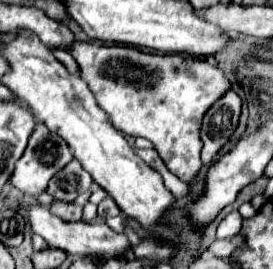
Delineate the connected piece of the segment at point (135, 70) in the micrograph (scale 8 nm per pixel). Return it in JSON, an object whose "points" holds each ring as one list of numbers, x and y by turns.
{"points":[[75,43,71,55,81,67,97,105,121,133,145,137,153,143,167,169,185,183,193,183,201,171,201,121,209,107,231,89,225,73,201,59,181,59,167,53,149,53,127,45]]}

